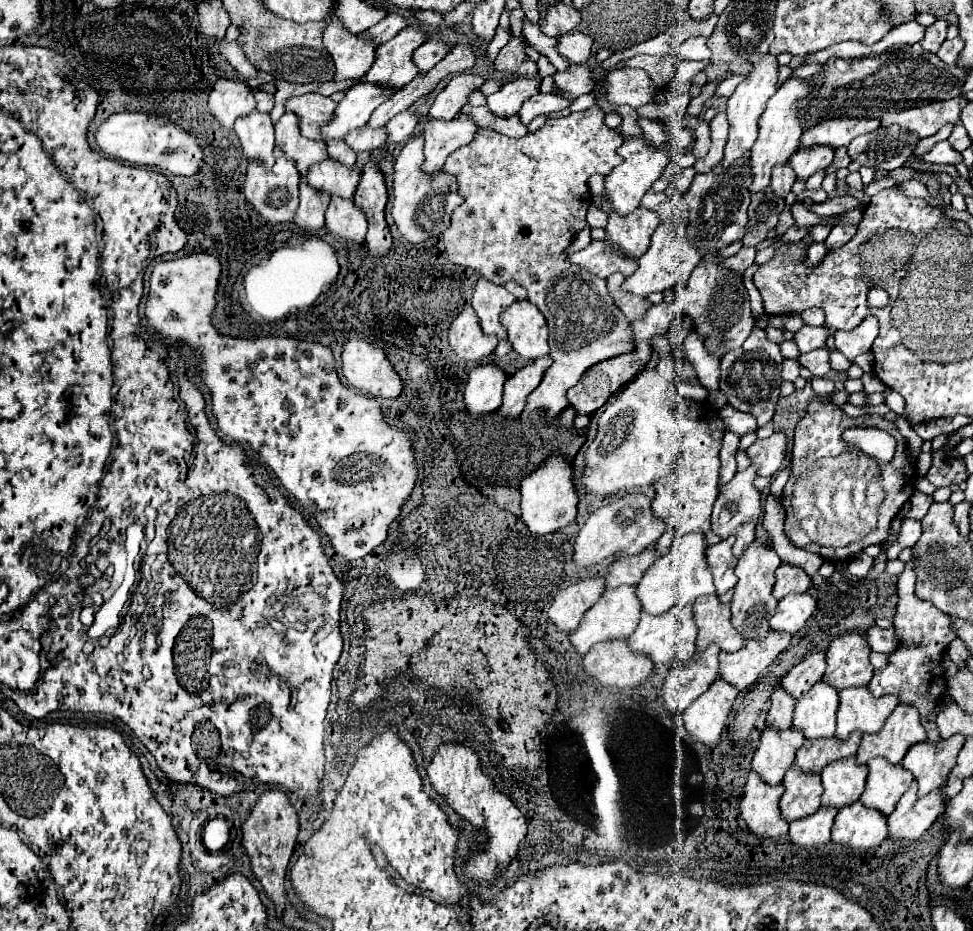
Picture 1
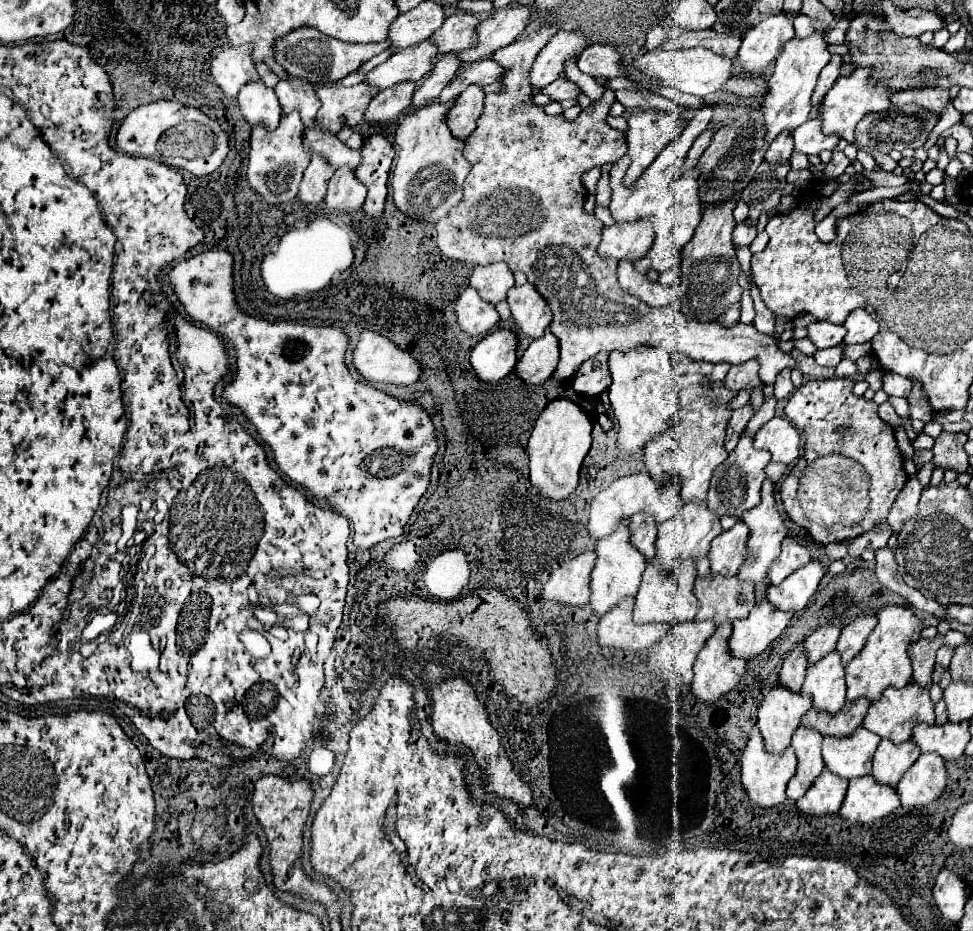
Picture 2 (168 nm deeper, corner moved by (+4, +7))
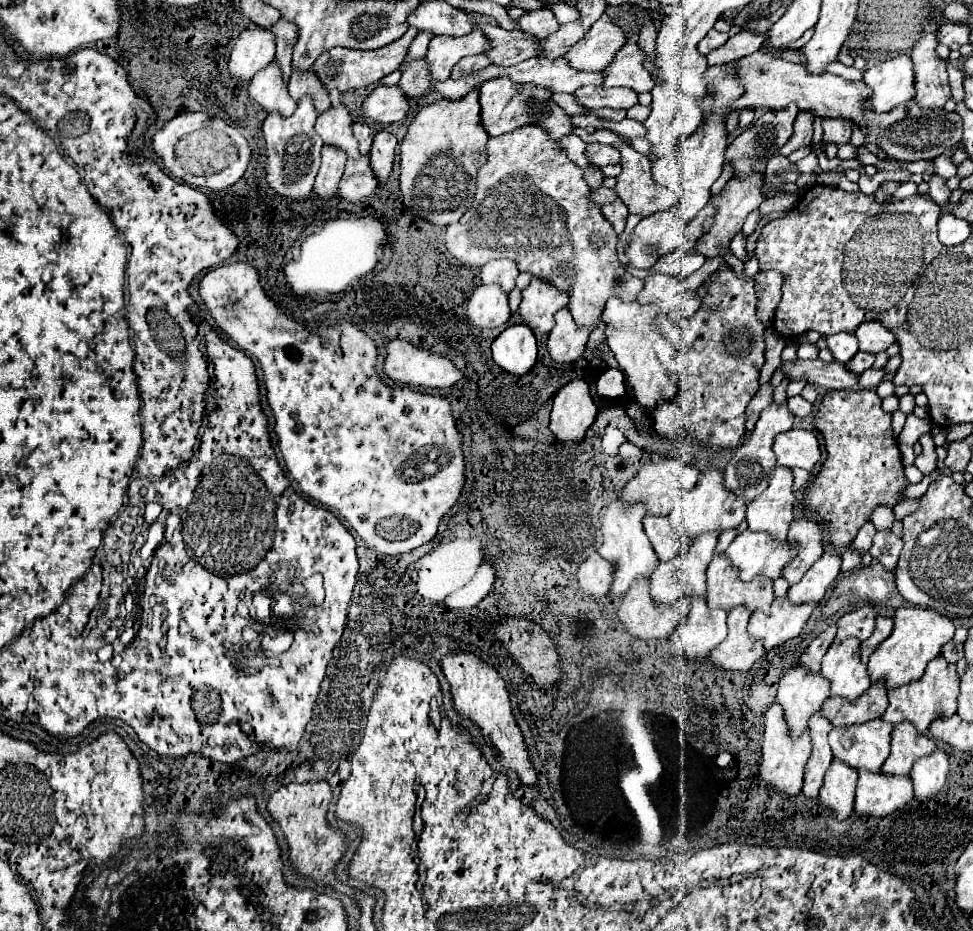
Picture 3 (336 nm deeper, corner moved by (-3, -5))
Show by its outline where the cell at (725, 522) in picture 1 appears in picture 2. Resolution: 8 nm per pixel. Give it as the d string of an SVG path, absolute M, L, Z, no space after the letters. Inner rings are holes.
M741 437L737 447L729 453L723 465L719 465L711 479L711 489L707 495L707 507L719 517L725 515L727 509L753 509L761 501L761 483L765 481L765 465L771 461L771 453L765 449L755 449L751 437Z

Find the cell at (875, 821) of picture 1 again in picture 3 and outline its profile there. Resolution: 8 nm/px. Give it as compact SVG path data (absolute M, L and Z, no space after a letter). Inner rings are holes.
M860 769L858 775L854 809L860 815L884 817L914 797L910 777L888 777L886 773L868 773L868 769Z

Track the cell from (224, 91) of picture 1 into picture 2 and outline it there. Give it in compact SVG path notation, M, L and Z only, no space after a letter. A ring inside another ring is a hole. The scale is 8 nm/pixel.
M227 45L213 59L211 75L215 79L215 85L229 99L237 99L237 93L239 93L241 85L247 85L249 81L259 79L249 51L251 51L251 45L243 45L243 47Z

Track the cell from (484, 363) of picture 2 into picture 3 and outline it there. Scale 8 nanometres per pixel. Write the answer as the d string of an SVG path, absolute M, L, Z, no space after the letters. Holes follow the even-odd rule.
M510 325L492 343L492 353L496 365L514 375L524 375L534 367L538 349L536 337L528 325Z

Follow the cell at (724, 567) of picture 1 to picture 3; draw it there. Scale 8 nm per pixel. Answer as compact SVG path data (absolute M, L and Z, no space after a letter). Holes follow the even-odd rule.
M750 529L740 533L726 549L726 555L732 565L740 569L740 579L744 581L750 581L754 575L766 575L772 579L782 577L784 567L796 553L796 545L790 545L788 541L774 541L772 535L764 531L754 533Z

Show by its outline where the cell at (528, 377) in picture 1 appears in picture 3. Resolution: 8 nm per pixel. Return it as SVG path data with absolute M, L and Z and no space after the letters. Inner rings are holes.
M570 309L556 311L556 327L548 335L548 351L558 365L574 363L588 343L590 327L578 327Z

